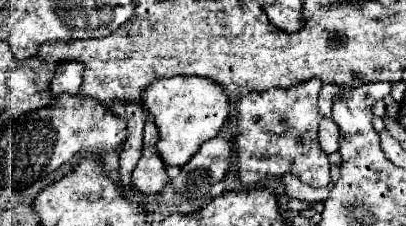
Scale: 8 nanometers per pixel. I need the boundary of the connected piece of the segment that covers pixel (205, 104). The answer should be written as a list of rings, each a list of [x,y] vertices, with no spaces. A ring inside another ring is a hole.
[[[170,77],[152,81],[142,93],[142,107],[154,119],[160,141],[156,151],[166,167],[182,167],[200,149],[200,145],[218,135],[228,117],[228,97],[222,87],[210,79],[200,77]]]

